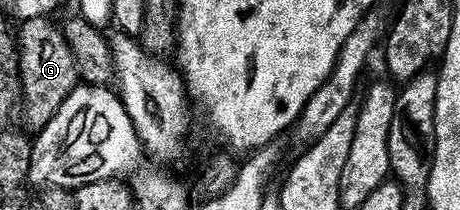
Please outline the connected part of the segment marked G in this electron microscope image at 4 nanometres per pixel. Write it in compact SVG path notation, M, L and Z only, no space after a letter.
M41 16L31 20L23 20L16 28L18 50L19 82L22 86L20 101L20 120L34 134L42 131L46 123L53 118L56 110L68 98L73 88L78 87L78 67L76 58L72 58L72 50L64 38L61 27L53 24L53 19Z

